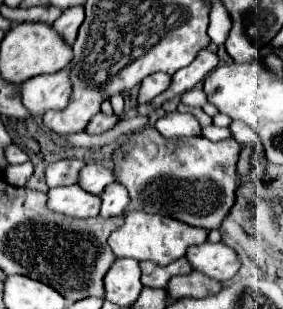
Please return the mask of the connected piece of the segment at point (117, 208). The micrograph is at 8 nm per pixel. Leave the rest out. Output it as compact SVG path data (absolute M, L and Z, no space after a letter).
M112 183L108 185L102 195L102 209L100 209L100 217L118 217L118 215L124 215L126 207L130 205L130 197L128 197L128 191L124 185L120 183Z

